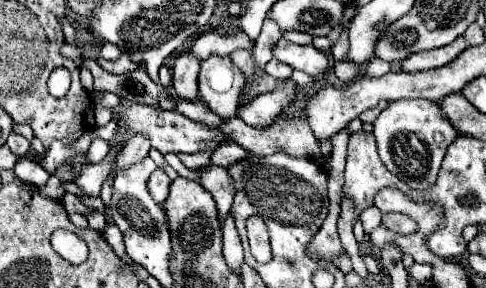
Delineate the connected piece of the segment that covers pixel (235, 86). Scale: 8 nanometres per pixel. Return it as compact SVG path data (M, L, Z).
M211 54L199 68L199 98L219 116L235 116L239 94L245 88L243 72L229 56Z

